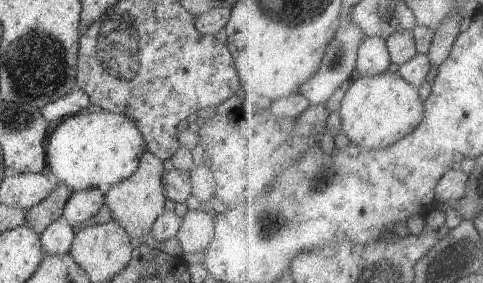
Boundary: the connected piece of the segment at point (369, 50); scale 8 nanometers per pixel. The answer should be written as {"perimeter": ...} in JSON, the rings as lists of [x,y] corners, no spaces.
{"perimeter":[[[365,38],[360,48],[357,75],[363,77],[379,76],[387,72],[393,62],[388,39]]]}

